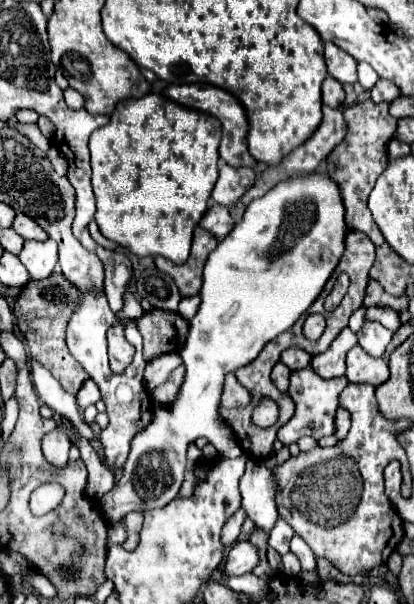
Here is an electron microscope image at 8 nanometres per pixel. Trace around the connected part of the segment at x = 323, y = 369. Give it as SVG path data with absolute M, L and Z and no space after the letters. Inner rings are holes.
M344 328L338 338L332 342L332 346L324 352L324 354L316 354L312 358L312 368L318 376L322 378L336 378L336 376L342 376L344 374L344 360L346 360L346 354L352 346L358 344L358 338L356 334L350 330L350 328Z

